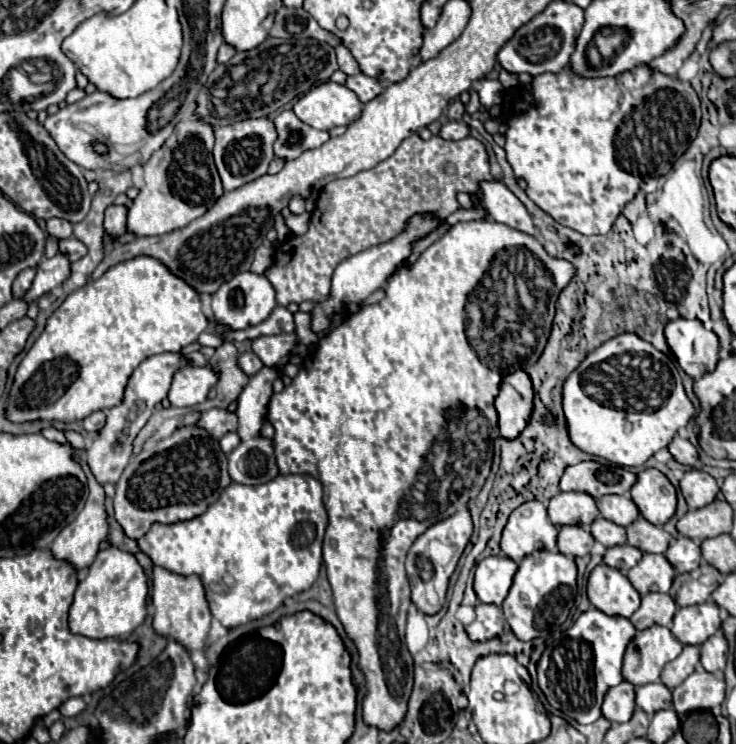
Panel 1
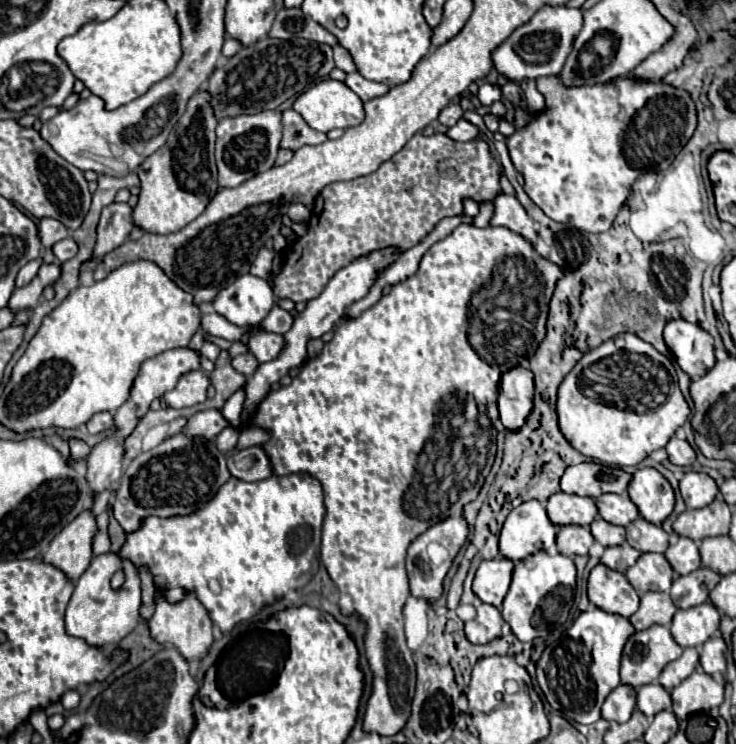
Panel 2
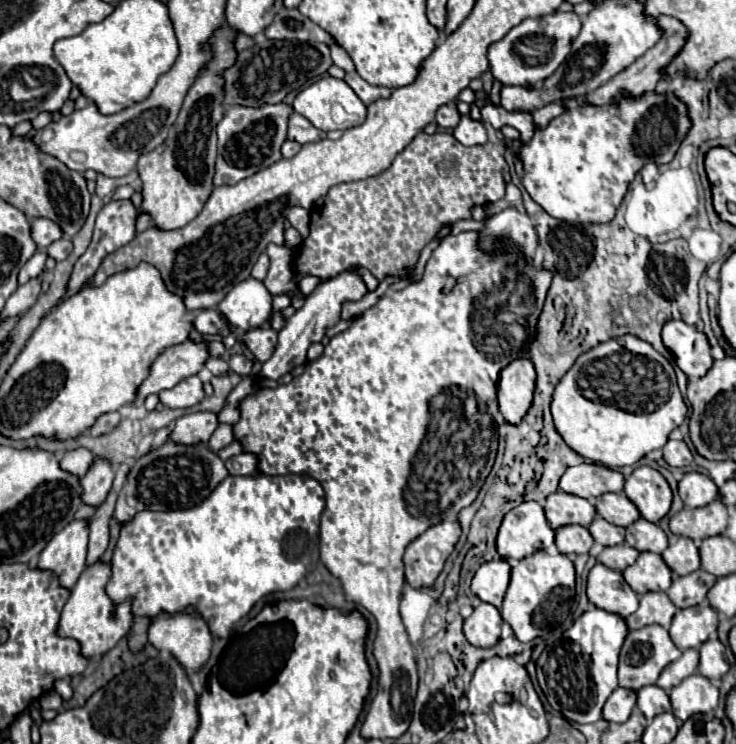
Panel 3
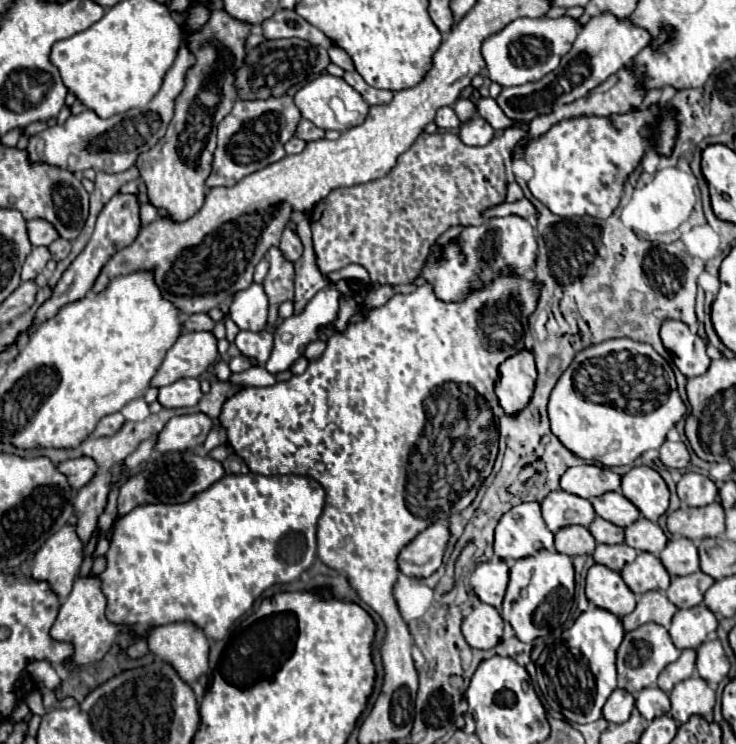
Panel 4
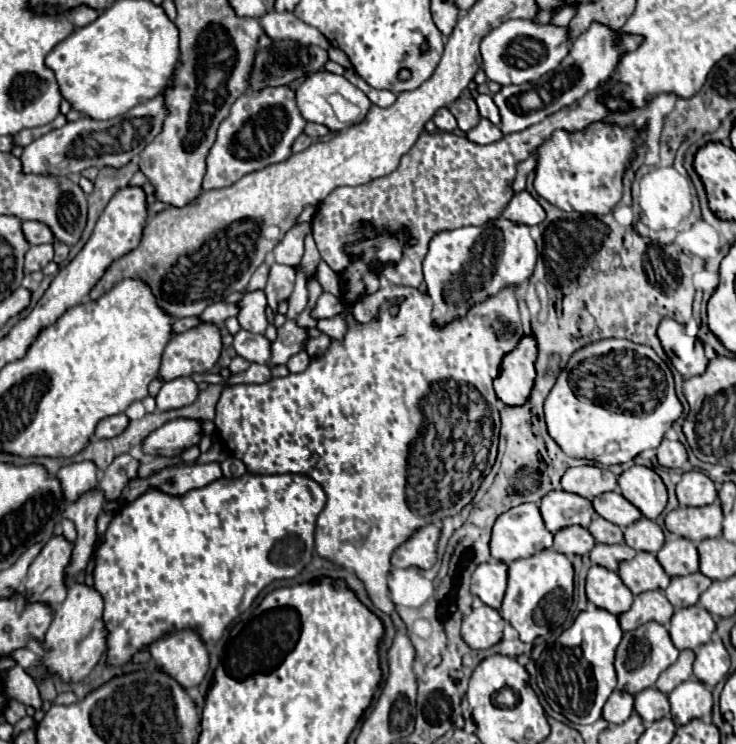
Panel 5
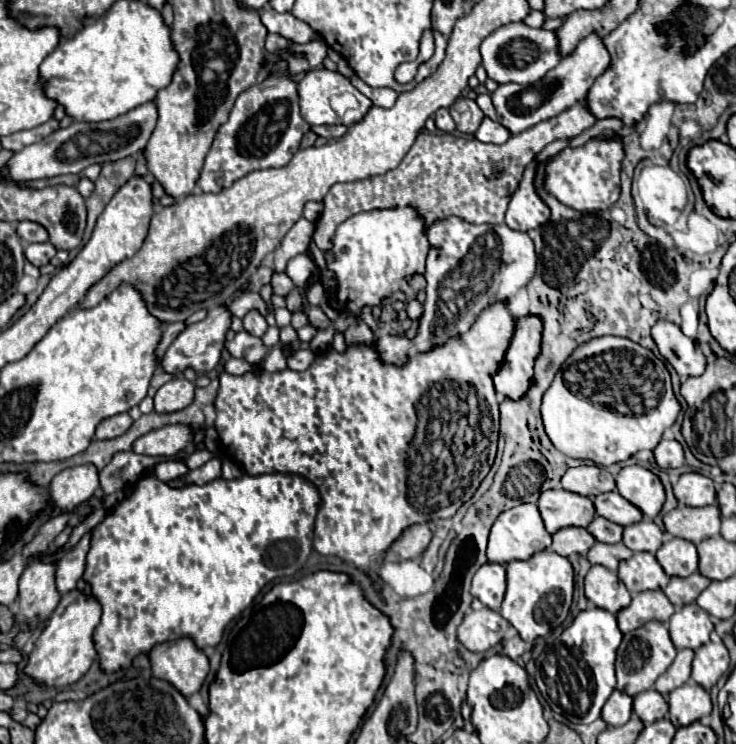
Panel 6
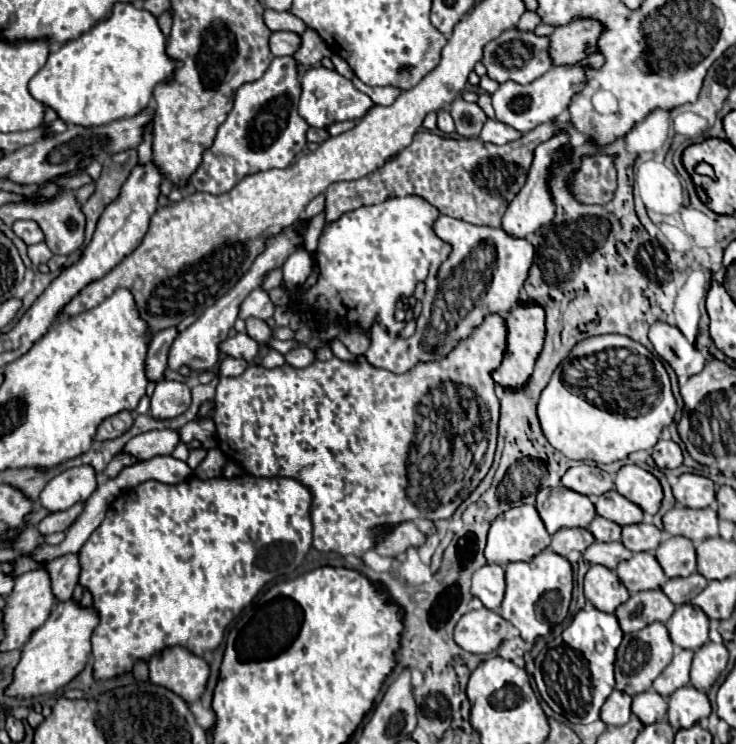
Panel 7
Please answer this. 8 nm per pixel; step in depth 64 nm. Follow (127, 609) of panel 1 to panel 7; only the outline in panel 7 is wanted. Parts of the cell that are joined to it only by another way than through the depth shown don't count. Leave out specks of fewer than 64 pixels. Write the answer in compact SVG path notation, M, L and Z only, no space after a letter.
M76 600L58 602L46 624L32 634L28 644L22 650L22 660L14 670L14 684L6 690L10 696L40 696L40 694L54 694L54 690L72 682L86 666L88 658L92 656L90 650L90 636L98 624L98 612L94 608L84 608Z

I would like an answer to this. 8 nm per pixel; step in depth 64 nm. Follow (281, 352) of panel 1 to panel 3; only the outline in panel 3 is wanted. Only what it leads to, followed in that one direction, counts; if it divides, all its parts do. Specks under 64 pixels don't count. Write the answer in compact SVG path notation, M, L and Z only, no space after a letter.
M256 328L244 334L244 342L258 362L266 362L278 344L278 332L272 328Z

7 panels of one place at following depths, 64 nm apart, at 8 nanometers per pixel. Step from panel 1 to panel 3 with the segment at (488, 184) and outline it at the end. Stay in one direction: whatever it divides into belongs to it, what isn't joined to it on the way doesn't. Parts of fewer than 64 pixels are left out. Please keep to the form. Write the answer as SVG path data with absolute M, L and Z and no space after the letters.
M508 206L500 214L488 218L486 228L480 230L480 238L482 238L482 248L486 248L486 250L492 250L496 246L498 238L512 240L530 258L534 256L534 250L538 244L536 228L534 228L530 216L526 214L526 210L522 210L518 206Z

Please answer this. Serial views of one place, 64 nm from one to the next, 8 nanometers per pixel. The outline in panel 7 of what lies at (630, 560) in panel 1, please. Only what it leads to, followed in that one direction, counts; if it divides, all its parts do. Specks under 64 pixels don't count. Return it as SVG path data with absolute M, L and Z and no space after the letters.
M594 542L586 548L584 558L590 564L602 564L610 570L616 570L620 560L628 560L632 552L622 542Z

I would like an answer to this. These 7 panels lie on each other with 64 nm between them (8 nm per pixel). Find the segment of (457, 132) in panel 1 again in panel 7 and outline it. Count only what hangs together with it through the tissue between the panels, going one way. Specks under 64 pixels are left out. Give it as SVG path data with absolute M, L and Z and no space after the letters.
M486 120L482 132L480 132L480 140L484 142L492 142L492 144L506 144L506 142L512 142L516 140L518 136L522 136L518 130L498 122L498 120Z

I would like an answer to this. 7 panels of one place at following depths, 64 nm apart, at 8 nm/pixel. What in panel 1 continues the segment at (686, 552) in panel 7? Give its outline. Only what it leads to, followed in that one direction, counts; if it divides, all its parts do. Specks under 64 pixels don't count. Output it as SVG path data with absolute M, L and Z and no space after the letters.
M678 536L678 538L672 540L672 544L666 552L666 558L680 574L684 574L684 572L698 568L702 552L700 552L700 546L694 540L690 540L686 536Z

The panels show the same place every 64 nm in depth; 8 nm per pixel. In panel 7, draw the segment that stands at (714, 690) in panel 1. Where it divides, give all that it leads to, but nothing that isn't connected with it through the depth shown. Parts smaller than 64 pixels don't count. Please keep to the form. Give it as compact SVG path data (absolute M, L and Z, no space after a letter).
M694 686L678 688L668 700L668 722L672 728L690 728L700 718L710 716L710 700Z

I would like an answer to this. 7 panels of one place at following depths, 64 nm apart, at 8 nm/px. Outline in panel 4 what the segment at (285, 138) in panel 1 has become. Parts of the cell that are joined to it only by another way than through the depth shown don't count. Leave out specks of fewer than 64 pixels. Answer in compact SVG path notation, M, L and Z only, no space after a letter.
M300 118L294 136L300 138L300 140L304 140L304 142L310 142L310 140L320 140L320 138L324 138L324 130L320 130L320 128L316 128L312 122L306 122L304 118Z

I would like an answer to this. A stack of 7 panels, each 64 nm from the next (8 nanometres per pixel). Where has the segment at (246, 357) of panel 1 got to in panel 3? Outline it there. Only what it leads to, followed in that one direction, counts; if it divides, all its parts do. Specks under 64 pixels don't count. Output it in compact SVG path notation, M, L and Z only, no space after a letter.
M232 356L228 364L230 364L230 370L234 370L240 376L250 376L252 374L252 366L254 366L246 356Z

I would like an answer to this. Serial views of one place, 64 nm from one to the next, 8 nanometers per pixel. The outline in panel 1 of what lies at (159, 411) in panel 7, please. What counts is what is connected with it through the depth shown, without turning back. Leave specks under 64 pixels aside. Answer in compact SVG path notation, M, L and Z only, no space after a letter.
M186 364L178 368L172 380L172 388L168 392L168 400L172 406L196 406L206 400L212 386L216 386L220 374L208 366Z

